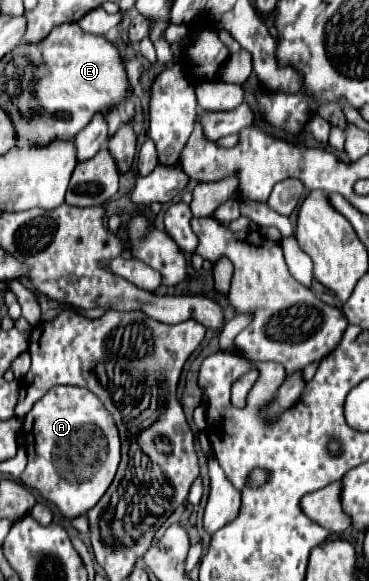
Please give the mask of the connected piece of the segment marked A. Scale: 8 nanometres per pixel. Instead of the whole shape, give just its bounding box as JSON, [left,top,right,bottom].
[19,385,121,519]

